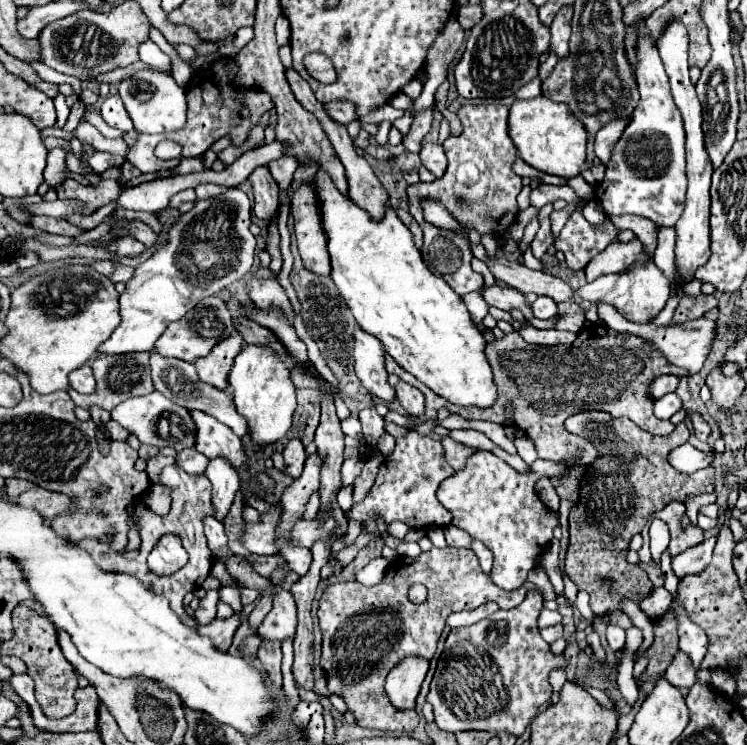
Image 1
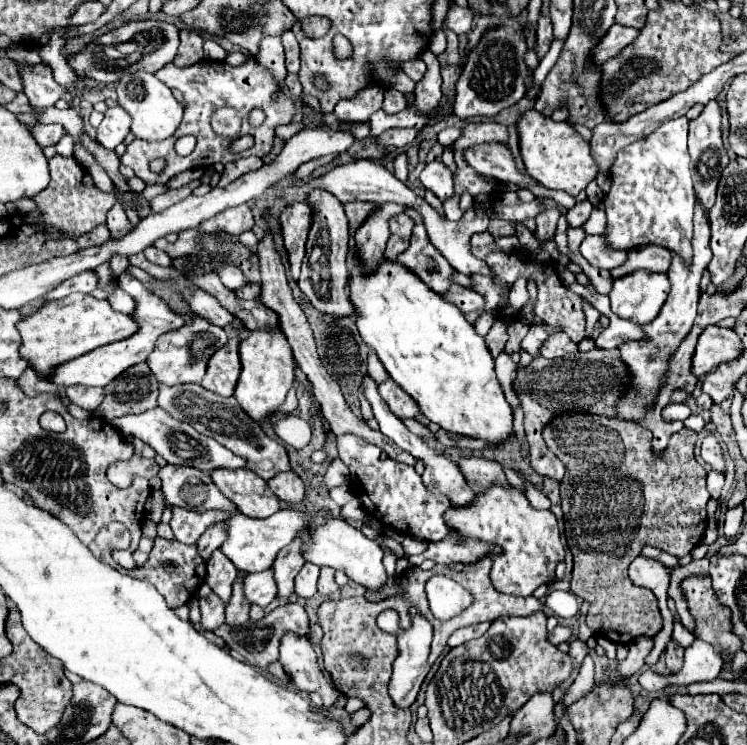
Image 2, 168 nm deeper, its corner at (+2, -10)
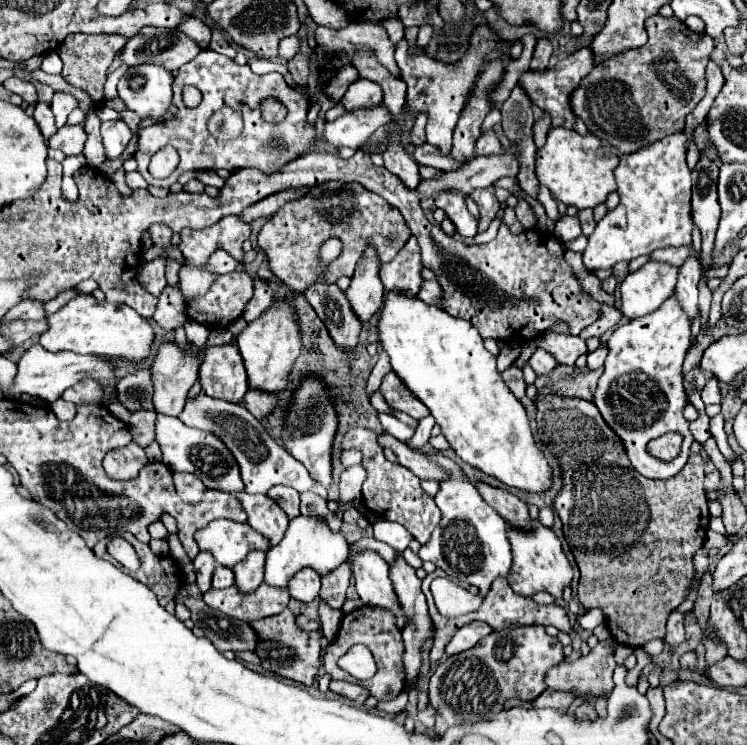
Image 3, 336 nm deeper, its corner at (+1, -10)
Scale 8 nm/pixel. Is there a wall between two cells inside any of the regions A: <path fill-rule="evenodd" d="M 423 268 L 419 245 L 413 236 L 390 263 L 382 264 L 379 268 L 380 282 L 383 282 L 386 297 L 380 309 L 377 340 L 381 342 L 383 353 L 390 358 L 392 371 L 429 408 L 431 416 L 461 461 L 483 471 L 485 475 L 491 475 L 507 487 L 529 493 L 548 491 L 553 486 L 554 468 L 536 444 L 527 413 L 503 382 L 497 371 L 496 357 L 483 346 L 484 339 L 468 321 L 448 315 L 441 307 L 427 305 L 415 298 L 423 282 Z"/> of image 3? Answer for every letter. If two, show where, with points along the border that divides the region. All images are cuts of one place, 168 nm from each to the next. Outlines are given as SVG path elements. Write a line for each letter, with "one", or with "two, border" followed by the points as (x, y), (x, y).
A: two, border (386, 294), (406, 293), (414, 296)

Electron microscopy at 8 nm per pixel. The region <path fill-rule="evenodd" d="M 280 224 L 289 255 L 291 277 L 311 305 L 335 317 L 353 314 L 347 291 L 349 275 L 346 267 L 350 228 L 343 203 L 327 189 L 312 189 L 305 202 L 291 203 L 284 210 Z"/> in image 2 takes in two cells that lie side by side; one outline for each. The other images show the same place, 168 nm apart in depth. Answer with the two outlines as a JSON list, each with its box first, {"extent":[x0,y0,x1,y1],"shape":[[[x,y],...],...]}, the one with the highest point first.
[{"extent":[297,189,354,317],"shape":[[[327,189],[310,190],[305,202],[311,209],[311,224],[305,243],[305,256],[297,284],[312,306],[335,317],[354,312],[347,291],[349,279],[346,258],[348,257],[349,222],[343,203]]]},{"extent":[280,202,311,282],"shape":[[[306,202],[291,203],[280,215],[283,240],[291,269],[291,277],[297,282],[305,256],[305,243],[311,224],[311,209]]]}]

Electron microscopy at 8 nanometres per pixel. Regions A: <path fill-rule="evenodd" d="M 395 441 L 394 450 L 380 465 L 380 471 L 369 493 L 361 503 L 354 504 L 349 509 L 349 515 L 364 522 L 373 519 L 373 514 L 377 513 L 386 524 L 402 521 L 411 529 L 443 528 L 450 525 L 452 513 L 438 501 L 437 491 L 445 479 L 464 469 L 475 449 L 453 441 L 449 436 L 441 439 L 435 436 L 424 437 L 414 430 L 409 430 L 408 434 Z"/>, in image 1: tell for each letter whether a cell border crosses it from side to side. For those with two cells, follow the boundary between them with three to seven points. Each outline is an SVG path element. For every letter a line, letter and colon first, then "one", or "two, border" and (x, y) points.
A: two, border (440, 439), (444, 458), (456, 471)

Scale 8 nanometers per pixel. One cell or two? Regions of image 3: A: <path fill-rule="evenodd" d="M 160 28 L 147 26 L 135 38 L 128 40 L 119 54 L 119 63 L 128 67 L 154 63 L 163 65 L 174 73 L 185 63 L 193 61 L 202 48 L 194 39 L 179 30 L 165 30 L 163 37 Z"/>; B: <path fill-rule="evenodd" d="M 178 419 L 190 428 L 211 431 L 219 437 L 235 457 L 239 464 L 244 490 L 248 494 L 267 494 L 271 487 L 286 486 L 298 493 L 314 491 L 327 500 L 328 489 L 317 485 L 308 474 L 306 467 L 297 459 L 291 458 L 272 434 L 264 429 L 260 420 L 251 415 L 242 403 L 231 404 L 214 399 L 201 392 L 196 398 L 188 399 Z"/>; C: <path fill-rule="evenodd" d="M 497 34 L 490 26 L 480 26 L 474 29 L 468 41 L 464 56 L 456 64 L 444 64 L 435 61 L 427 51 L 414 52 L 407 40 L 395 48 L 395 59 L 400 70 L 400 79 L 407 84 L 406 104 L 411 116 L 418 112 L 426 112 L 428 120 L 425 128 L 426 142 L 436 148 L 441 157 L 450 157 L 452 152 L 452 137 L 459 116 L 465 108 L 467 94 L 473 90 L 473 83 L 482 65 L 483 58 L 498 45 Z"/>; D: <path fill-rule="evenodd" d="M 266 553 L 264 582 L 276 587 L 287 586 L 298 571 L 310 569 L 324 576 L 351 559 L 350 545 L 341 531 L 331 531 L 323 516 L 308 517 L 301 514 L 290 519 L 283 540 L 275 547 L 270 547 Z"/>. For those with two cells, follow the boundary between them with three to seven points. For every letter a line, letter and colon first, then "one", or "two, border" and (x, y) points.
A: one
B: one
C: one
D: one

